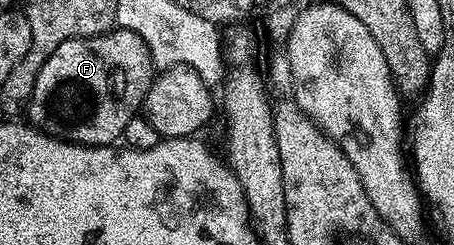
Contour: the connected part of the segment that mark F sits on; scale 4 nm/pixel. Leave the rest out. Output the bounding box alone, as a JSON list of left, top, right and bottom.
[27,29,155,148]

